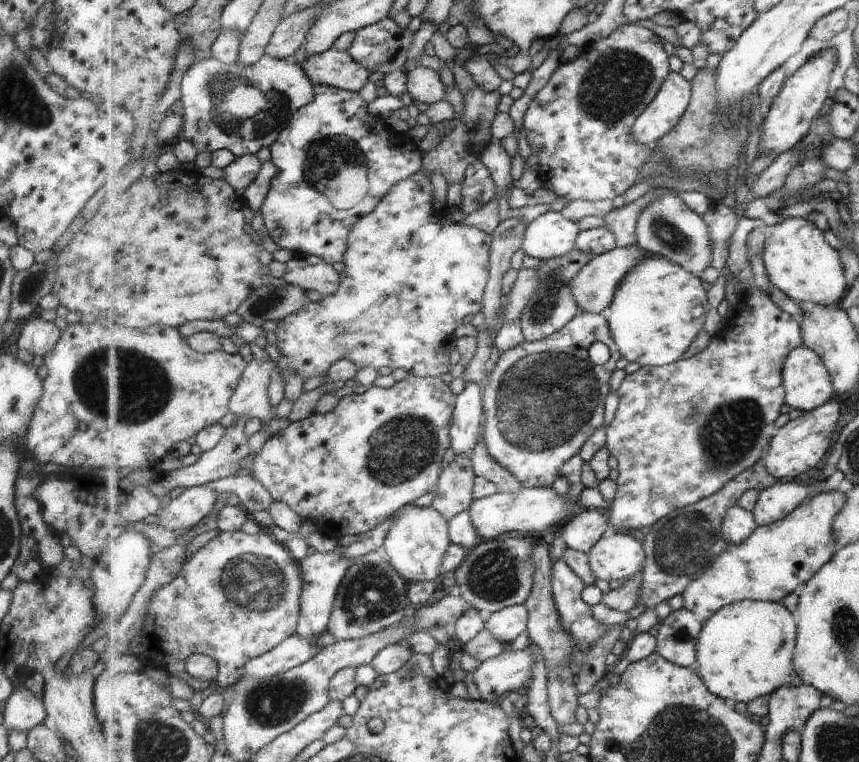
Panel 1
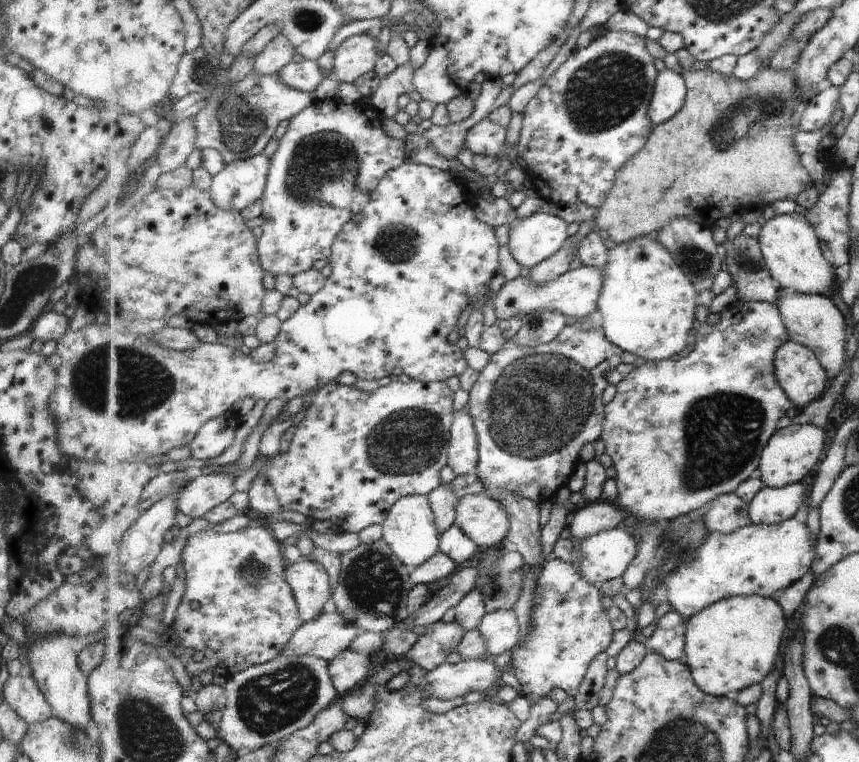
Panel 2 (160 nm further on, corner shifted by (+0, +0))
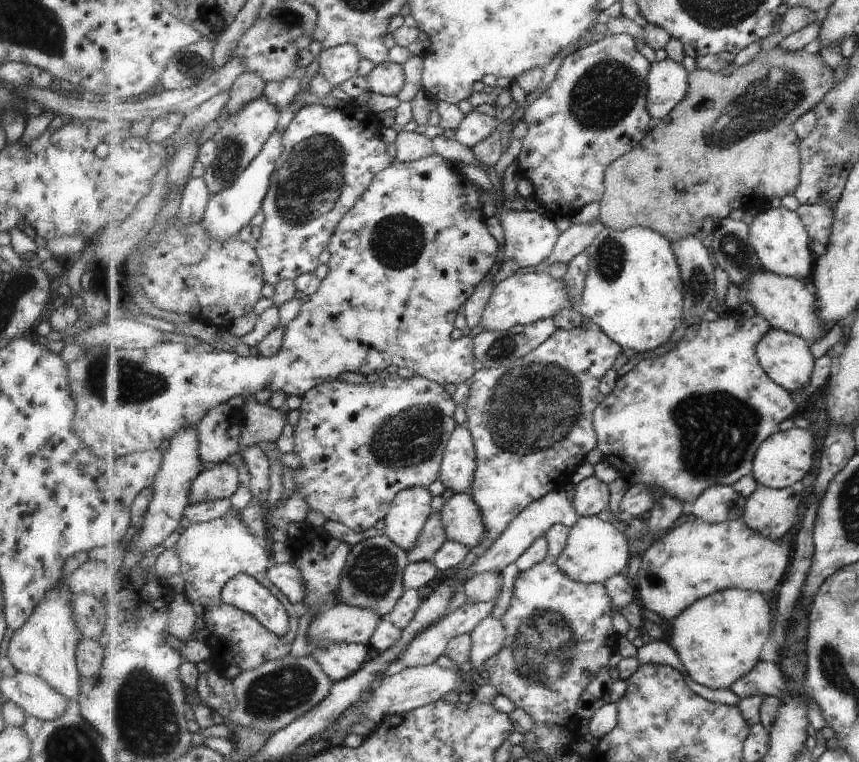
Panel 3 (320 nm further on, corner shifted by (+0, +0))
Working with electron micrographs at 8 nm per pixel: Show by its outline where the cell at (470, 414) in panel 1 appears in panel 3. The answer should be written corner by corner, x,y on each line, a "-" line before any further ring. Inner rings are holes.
458,426
449,439
440,480
453,494
463,494
473,488
477,470
476,443
467,426

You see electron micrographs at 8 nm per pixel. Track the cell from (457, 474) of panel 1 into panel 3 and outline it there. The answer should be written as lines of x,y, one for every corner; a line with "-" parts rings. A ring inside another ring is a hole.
440,512
433,513
417,539
417,544
408,552
408,559
411,563
432,562
432,558
447,541

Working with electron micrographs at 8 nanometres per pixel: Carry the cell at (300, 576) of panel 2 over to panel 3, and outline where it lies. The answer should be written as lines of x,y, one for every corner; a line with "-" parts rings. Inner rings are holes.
291,563
273,565
268,570
271,582
280,588
291,602
302,604
306,588
303,582
301,571

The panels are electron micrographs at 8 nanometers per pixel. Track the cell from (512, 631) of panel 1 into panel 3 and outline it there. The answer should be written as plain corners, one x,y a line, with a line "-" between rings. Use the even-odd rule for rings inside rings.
487,617
470,635
470,662
475,668
479,668
504,647
507,633
502,618

